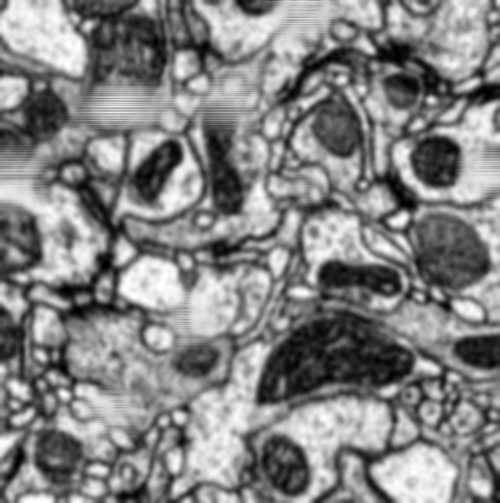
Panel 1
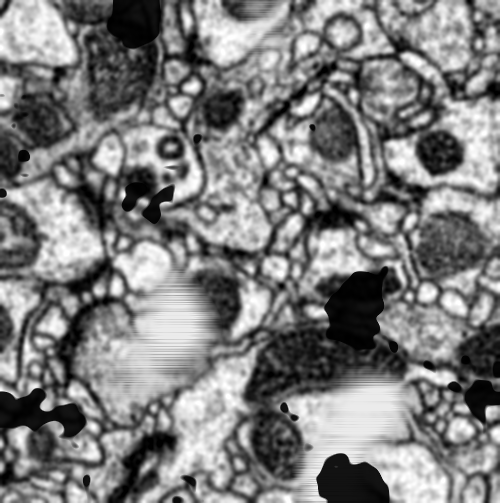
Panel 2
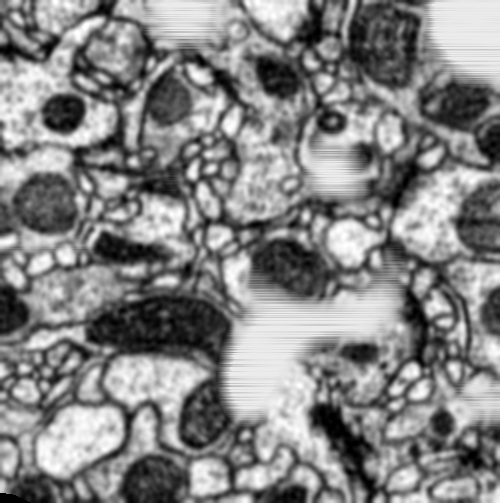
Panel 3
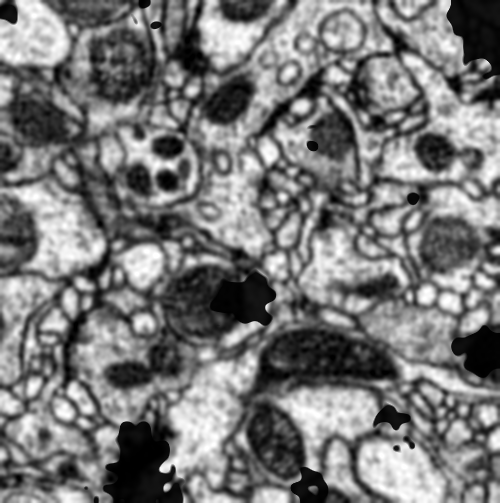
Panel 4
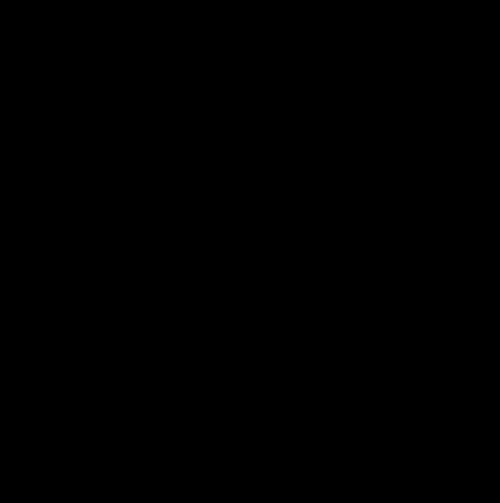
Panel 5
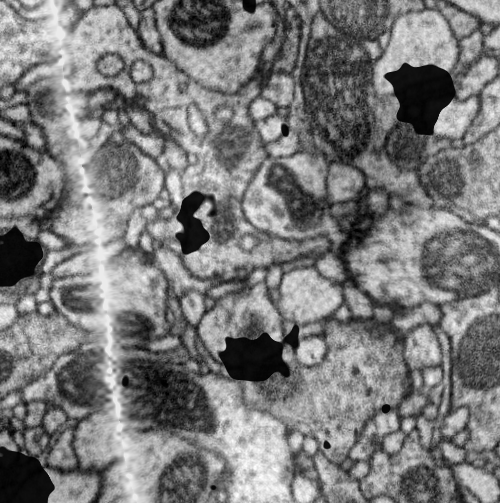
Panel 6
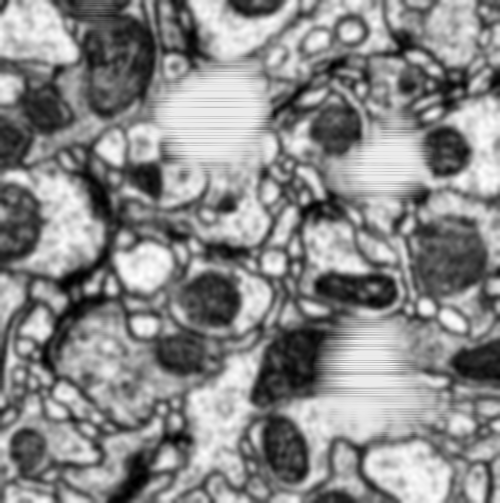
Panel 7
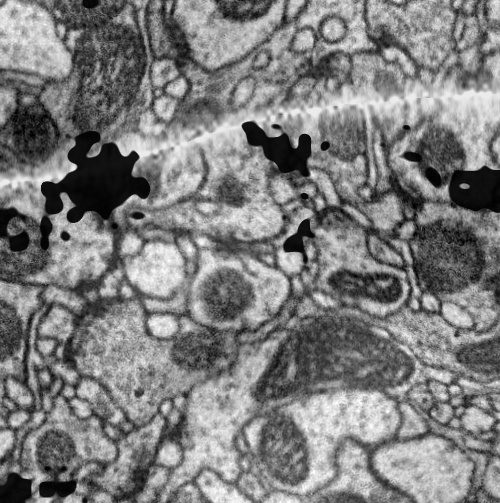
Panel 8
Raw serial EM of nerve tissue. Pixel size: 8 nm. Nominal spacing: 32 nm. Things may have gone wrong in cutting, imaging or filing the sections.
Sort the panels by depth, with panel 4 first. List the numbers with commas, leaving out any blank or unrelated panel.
4, 3, 2, 7, 8, 6, 1

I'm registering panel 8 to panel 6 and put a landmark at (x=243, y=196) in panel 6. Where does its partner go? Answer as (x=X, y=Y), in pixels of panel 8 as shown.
(x=204, y=162)

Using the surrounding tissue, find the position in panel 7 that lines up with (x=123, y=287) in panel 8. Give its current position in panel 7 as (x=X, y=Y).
(x=108, y=284)

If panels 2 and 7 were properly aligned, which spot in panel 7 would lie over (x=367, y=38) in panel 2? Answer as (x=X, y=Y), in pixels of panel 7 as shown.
(x=375, y=36)

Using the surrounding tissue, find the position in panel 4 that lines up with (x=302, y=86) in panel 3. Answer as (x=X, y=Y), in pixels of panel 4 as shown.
(x=200, y=112)

